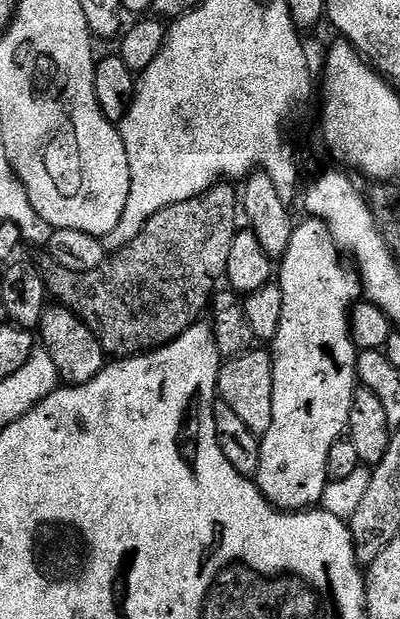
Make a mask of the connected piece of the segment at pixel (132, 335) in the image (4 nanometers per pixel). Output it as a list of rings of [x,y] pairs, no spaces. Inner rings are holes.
[[[219,181],[214,186],[188,201],[168,205],[138,228],[136,237],[119,251],[111,251],[96,269],[80,273],[49,269],[41,272],[45,290],[71,315],[75,316],[98,340],[99,347],[110,357],[129,357],[154,351],[168,345],[195,322],[198,306],[211,298],[214,282],[226,272],[228,249],[236,234],[234,218],[240,215],[240,195],[229,182]]]

